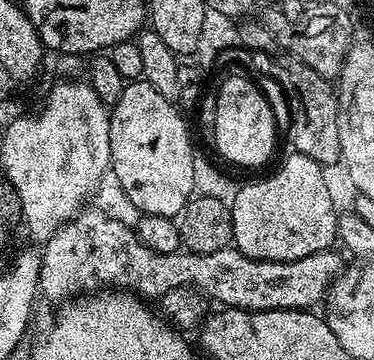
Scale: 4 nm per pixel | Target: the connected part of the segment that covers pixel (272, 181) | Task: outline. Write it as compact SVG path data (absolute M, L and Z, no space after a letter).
M289 151L287 155L273 176L256 180L253 184L244 184L241 188L239 185L231 197L232 244L246 258L290 263L291 260L331 249L337 243L338 211L332 201L332 192L328 189L328 180L324 177L325 169L300 152Z

